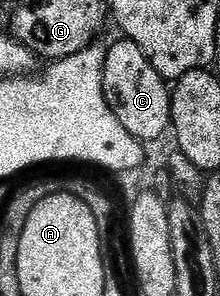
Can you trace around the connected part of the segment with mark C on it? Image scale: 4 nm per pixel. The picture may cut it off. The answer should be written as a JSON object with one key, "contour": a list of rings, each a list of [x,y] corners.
{"contour":[[[119,39],[107,45],[102,74],[106,102],[110,110],[114,110],[114,118],[122,122],[126,134],[141,142],[160,140],[164,135],[169,135],[172,126],[172,88],[169,81],[164,80],[158,70],[154,70],[150,58],[146,58],[138,42]]]}

